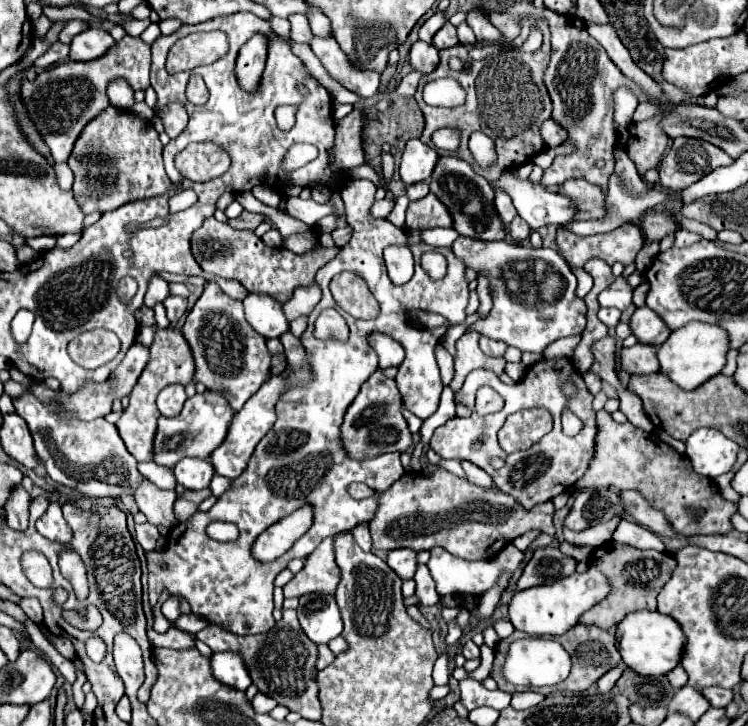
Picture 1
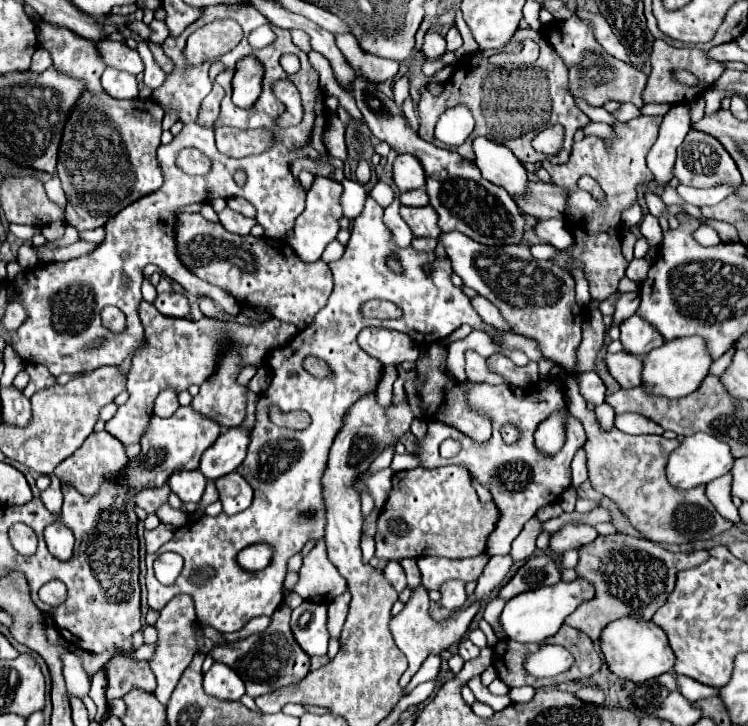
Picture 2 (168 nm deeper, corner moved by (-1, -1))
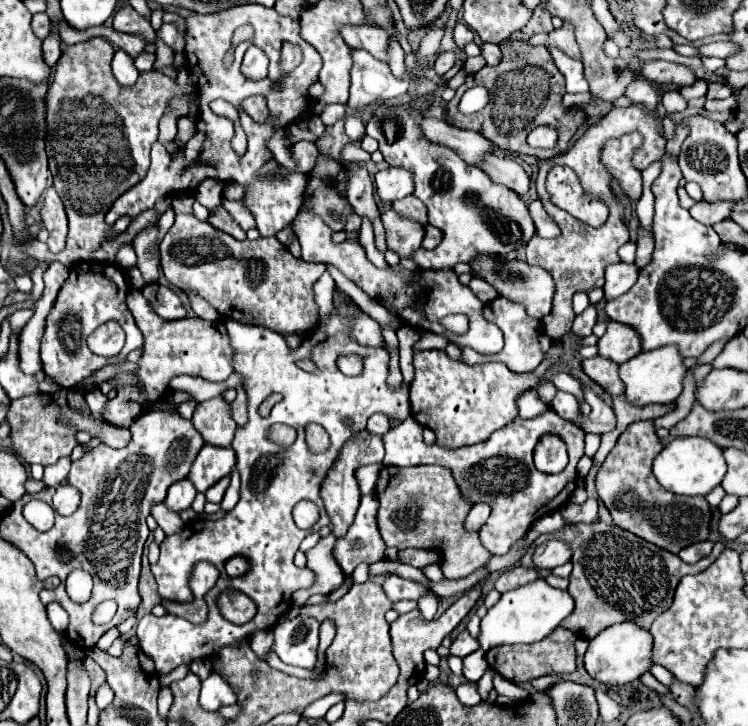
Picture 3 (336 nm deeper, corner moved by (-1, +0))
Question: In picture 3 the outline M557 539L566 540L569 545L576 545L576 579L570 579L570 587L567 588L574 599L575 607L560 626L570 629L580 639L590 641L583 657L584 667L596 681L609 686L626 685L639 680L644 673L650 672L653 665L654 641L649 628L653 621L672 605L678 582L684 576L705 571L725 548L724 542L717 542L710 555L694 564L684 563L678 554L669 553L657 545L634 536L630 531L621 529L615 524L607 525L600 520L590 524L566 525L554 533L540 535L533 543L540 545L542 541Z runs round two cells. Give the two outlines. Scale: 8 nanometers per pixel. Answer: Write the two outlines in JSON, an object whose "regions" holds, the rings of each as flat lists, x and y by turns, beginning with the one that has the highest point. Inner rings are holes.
{"regions":[[[600,520,590,524,566,525,554,533,540,535,533,543,540,545,542,541,557,539,576,545,576,579,570,579,570,587,567,588,575,607,560,626,588,641,606,627,623,621,632,621,649,630,653,621,672,605,678,582,684,576,705,571,725,548,724,542,717,542,710,555,694,564,684,563,678,554,669,553,630,531]],[[632,621,610,625,600,631,588,644,583,657,584,667,596,681,609,686,621,686,637,681,650,672,653,665,653,637,649,630,639,627]]]}

